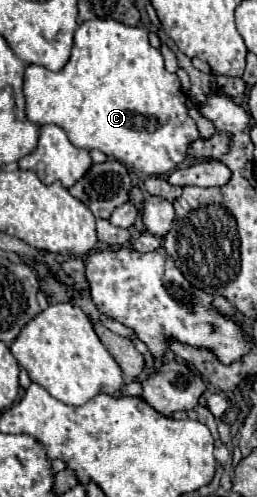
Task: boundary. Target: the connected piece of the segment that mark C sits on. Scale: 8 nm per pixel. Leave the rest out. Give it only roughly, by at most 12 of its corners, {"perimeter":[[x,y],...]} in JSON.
{"perimeter":[[87,20],[25,114],[147,176],[199,138],[145,28]]}

